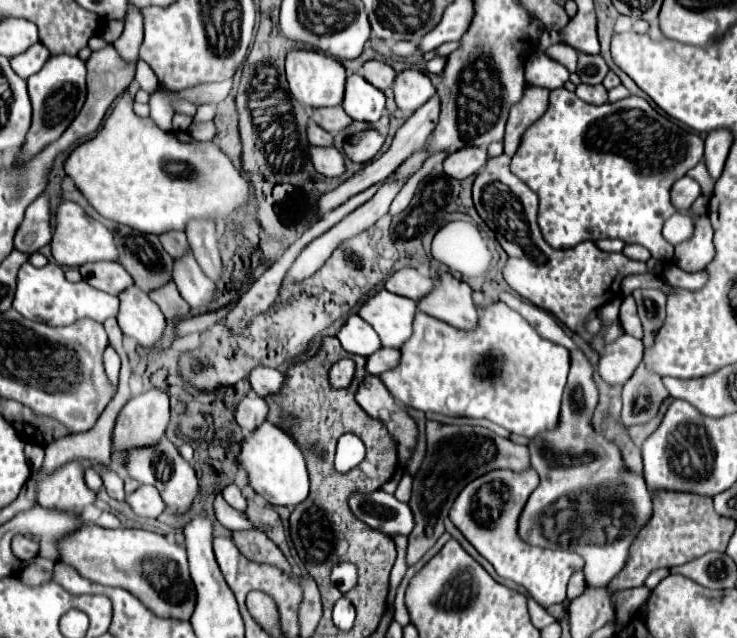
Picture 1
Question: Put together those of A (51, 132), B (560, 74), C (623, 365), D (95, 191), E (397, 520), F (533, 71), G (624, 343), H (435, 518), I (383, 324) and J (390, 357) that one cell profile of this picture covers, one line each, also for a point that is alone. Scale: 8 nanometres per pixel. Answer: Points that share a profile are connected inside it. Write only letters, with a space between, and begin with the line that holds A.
A
B F
C G
D
E
H
I
J

